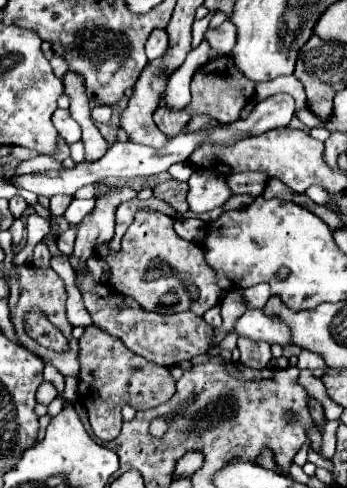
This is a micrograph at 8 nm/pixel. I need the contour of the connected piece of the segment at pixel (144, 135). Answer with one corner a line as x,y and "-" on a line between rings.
156,58
146,64
134,86
128,108
122,112
120,118
122,130
128,134
128,140
150,148
162,148
168,144
168,138
164,138
164,134
152,120
152,112
158,108
158,100
164,94
170,78
164,72
162,64
164,58

